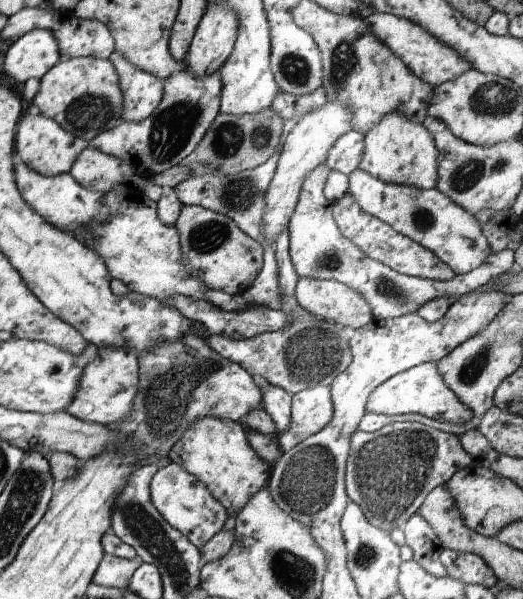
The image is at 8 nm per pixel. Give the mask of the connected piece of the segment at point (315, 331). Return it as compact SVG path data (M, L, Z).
M285 228L274 243L278 269L280 301L278 308L283 310L285 324L281 329L257 334L254 338L235 339L222 334L209 335L207 342L218 354L243 366L253 376L260 375L269 383L282 387L291 395L326 382L344 372L352 362L349 339L341 336L336 322L320 318L303 309L296 300L294 291L299 281L288 252L289 236Z

